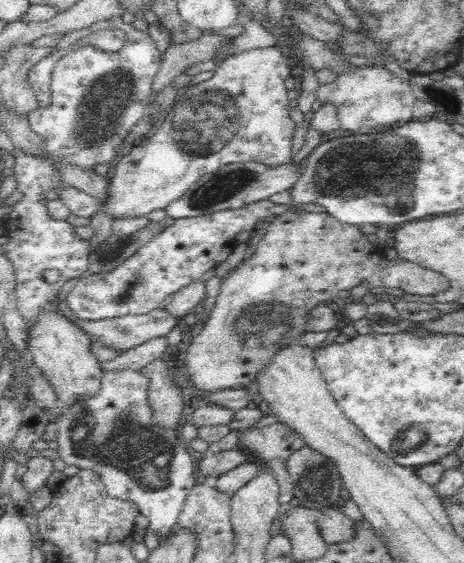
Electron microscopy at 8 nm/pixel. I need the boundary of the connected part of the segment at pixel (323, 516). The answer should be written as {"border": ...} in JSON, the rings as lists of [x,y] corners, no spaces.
{"border":[[[328,507],[320,511],[317,523],[327,545],[342,544],[352,540],[355,535],[355,525],[352,519],[342,513],[340,507]]]}

